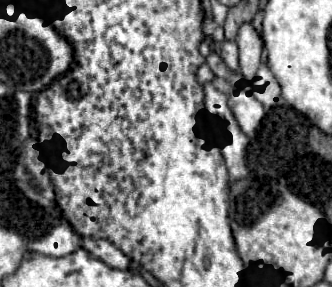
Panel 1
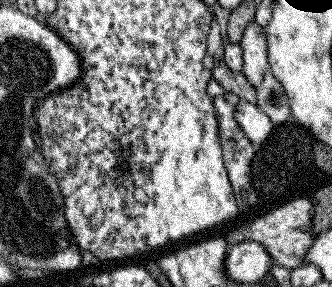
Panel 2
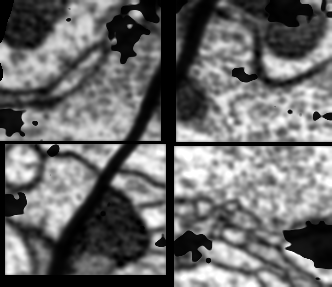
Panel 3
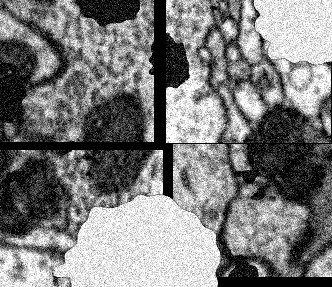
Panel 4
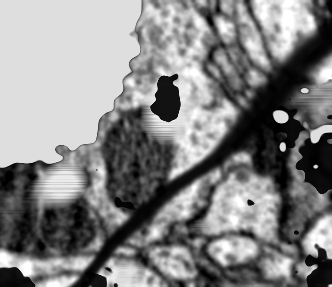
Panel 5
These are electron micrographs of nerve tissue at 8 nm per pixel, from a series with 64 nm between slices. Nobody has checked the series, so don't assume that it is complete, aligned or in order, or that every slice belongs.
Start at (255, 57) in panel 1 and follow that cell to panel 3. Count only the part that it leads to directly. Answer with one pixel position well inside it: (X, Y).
(237, 259)

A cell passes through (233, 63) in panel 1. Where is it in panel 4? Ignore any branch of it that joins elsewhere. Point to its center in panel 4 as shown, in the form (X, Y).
(229, 29)

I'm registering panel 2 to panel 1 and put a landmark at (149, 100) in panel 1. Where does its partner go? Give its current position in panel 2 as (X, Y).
(155, 115)

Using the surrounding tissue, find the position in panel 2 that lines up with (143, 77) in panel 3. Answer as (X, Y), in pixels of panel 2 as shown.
(119, 217)

